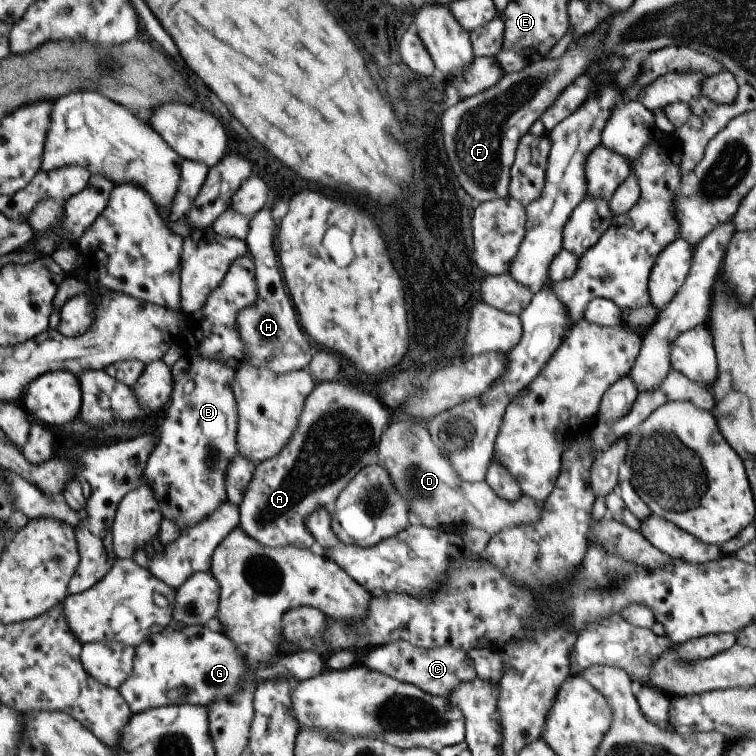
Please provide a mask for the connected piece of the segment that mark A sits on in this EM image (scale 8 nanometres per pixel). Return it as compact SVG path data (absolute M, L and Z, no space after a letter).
M337 381L316 383L309 396L305 398L303 410L297 420L297 428L293 429L289 442L279 450L277 456L271 456L255 465L253 478L247 484L239 512L239 528L261 546L282 547L293 546L301 550L316 549L313 536L305 528L307 516L317 508L330 508L337 495L345 485L364 466L374 464L377 460L377 444L383 429L391 416L390 411L382 402L377 402L369 393L355 390L355 387L339 384Z

